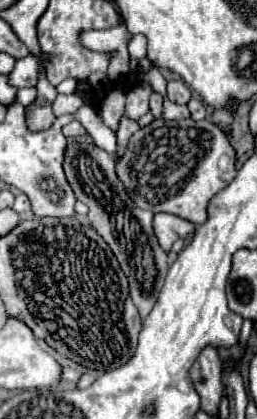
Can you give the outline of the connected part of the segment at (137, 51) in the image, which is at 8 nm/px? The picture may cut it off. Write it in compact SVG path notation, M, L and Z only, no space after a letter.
M133 35L133 39L129 41L129 55L139 61L145 57L145 51L147 51L147 39L143 35Z

